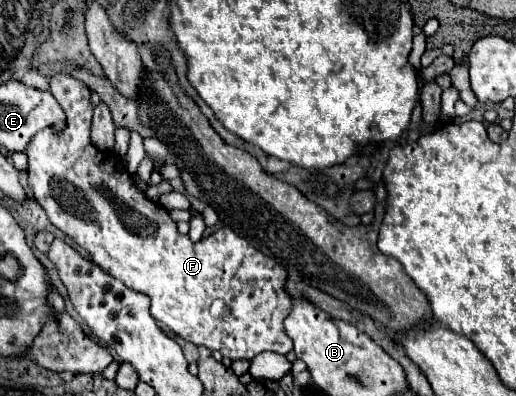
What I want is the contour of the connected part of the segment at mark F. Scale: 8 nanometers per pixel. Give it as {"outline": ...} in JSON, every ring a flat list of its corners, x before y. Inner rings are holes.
{"outline":[[64,72,50,76,48,86,66,114,66,126,60,134,56,134,52,128,40,130,24,154,28,156,30,194,46,210,50,222,80,244,110,276,122,280,122,284,128,288,150,296,154,320,162,322,184,340,218,350,230,360,252,360,264,350,288,354,290,338,284,334,282,326,282,320,290,312,290,296,284,292,284,282,288,280,284,266,258,252,228,226,222,226,212,236,196,244,188,236,180,234,168,210,160,204,156,206,134,186,134,180,124,170,122,160,114,152,102,152,92,146,90,120,94,104,90,100,88,86]]}

